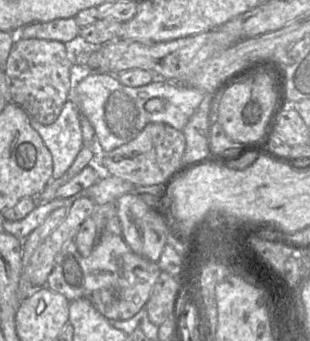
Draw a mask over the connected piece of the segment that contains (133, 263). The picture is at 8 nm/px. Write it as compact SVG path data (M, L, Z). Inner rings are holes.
M104 231L87 257L79 253L74 240L67 243L56 255L46 285L69 301L88 298L108 320L128 320L146 305L160 273L158 264L134 253L122 235Z

